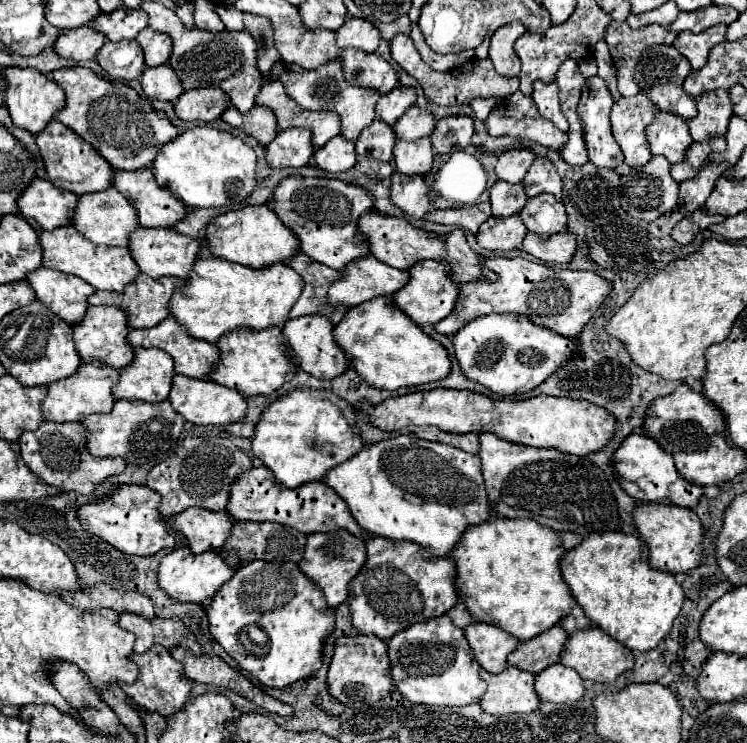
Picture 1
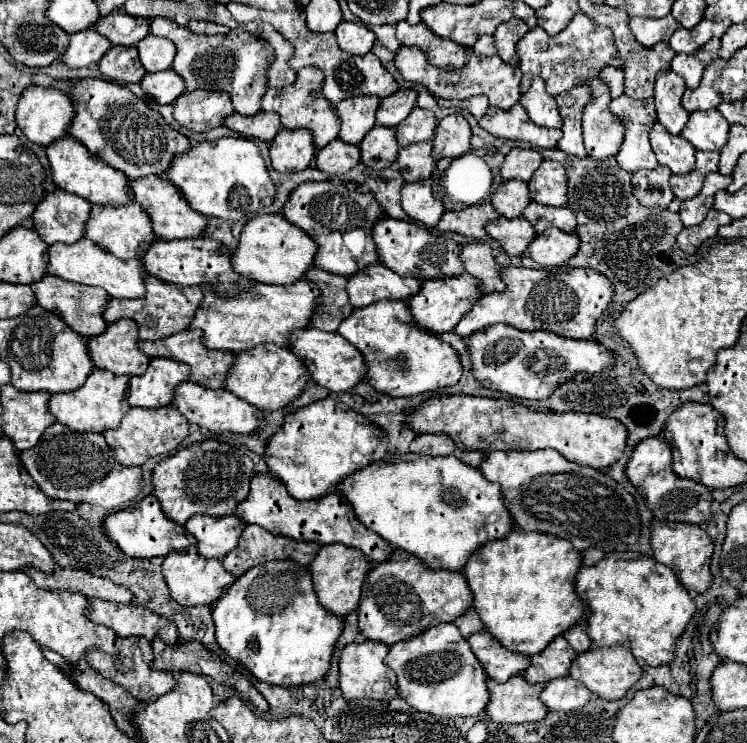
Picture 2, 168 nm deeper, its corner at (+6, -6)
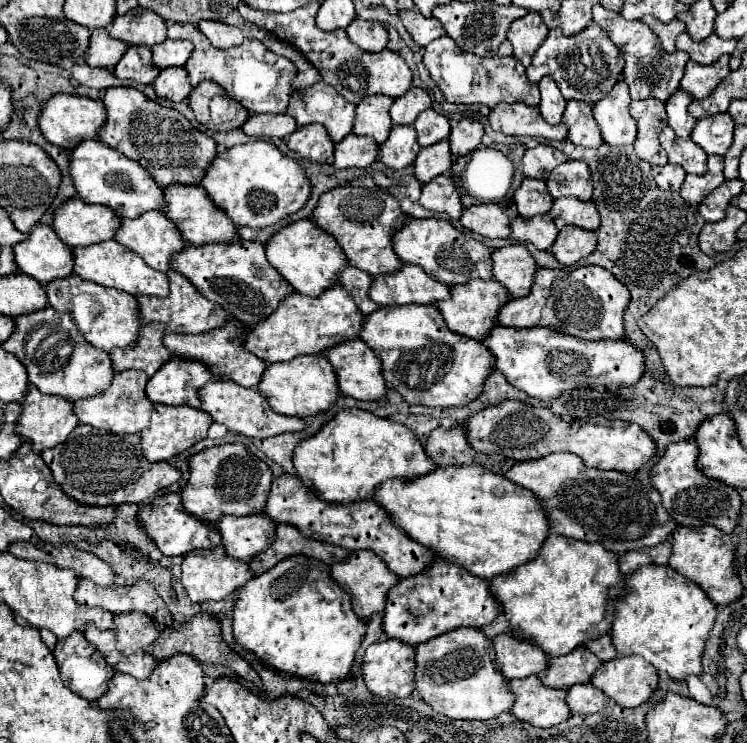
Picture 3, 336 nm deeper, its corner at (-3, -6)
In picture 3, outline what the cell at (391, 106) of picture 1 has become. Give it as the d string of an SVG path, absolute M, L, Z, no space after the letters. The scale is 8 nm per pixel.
M410 88L404 96L396 98L392 108L390 108L390 116L394 124L414 124L414 120L418 118L420 112L428 110L432 106L430 94L422 88Z

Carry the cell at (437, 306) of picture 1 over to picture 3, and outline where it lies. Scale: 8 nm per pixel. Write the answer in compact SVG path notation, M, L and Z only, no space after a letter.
M470 280L468 284L450 286L450 298L438 302L436 306L440 308L440 314L444 316L450 332L460 334L460 336L468 336L474 340L482 340L492 330L494 318L496 318L500 306L506 304L508 300L510 300L510 294L500 282L496 282L496 280Z

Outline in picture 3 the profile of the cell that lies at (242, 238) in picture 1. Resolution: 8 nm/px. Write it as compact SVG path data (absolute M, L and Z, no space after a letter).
M298 220L284 226L272 234L264 248L268 262L278 270L278 274L288 280L296 292L308 296L318 296L322 290L332 288L336 284L338 270L348 266L338 242L324 230L318 230L312 220Z

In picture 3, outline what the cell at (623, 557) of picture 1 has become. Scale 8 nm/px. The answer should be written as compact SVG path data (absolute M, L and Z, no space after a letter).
M646 564L636 568L632 574L624 578L624 594L614 598L612 606L614 606L614 622L612 622L610 636L618 656L638 654L646 658L660 674L668 674L674 680L684 680L690 674L698 676L702 672L702 662L700 662L702 650L708 632L716 620L716 604L710 602L710 598L696 582L682 576L670 566Z

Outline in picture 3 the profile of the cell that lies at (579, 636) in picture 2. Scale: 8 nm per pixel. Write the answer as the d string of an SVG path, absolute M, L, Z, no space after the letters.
M602 634L590 642L586 642L588 650L594 652L602 662L608 662L612 658L616 658L616 648L612 646L612 640L610 640L610 634Z

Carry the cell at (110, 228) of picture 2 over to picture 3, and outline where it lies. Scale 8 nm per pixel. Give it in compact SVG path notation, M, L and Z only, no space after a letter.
M150 210L138 218L122 218L120 228L114 234L114 240L120 242L122 246L130 248L132 252L136 252L148 266L152 266L154 270L160 270L160 272L168 272L170 254L184 248L184 240L180 236L176 224L170 222L162 210Z

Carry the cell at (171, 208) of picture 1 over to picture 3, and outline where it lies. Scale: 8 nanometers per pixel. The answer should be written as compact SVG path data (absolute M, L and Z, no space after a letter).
M172 184L162 188L162 192L166 200L162 212L168 216L168 220L172 220L178 226L186 246L202 246L208 242L230 242L236 238L236 224L206 198L206 192L200 186Z

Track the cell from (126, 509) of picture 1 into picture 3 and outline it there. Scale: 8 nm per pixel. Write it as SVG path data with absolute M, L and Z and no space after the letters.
M174 494L174 500L158 498L152 504L146 504L138 514L138 522L144 528L144 532L150 534L150 540L154 540L156 546L160 548L160 552L166 556L182 556L190 550L214 548L222 542L214 524L206 524L202 520L196 520L194 516L184 512L184 508L180 504L180 494Z

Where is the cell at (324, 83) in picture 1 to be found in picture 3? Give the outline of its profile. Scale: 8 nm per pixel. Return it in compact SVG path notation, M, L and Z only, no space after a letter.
M384 94L364 98L356 106L356 120L354 120L352 132L360 134L360 136L370 136L378 144L386 142L388 132L392 128L392 118L388 112L392 102L394 100L390 96L384 96Z

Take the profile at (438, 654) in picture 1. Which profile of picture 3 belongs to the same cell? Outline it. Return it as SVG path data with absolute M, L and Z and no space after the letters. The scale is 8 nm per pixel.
M458 628L418 644L414 652L416 692L436 712L460 720L490 720L512 708L514 694L510 692L502 672L494 666L494 648L482 630Z

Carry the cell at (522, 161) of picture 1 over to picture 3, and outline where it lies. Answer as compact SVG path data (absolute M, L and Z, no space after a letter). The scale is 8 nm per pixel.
M538 144L536 148L526 150L520 168L522 174L528 178L538 178L538 180L546 180L548 174L562 162L566 162L566 154L562 154L560 150L546 146L546 144Z

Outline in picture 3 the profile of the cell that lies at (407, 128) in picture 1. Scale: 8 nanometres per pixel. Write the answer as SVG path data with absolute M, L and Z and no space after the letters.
M434 108L424 110L416 118L414 128L418 132L418 144L420 146L430 146L430 144L436 144L436 142L440 142L440 140L450 136L448 118L444 114L438 114Z

